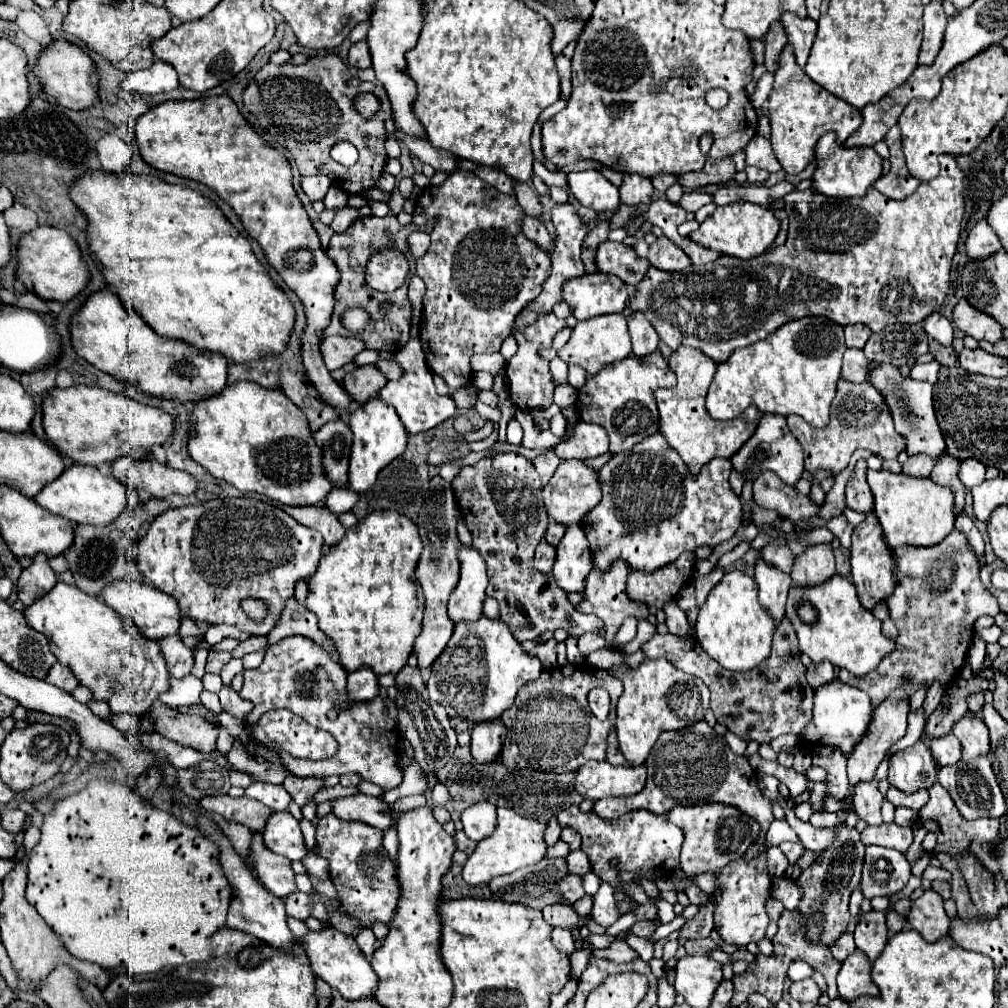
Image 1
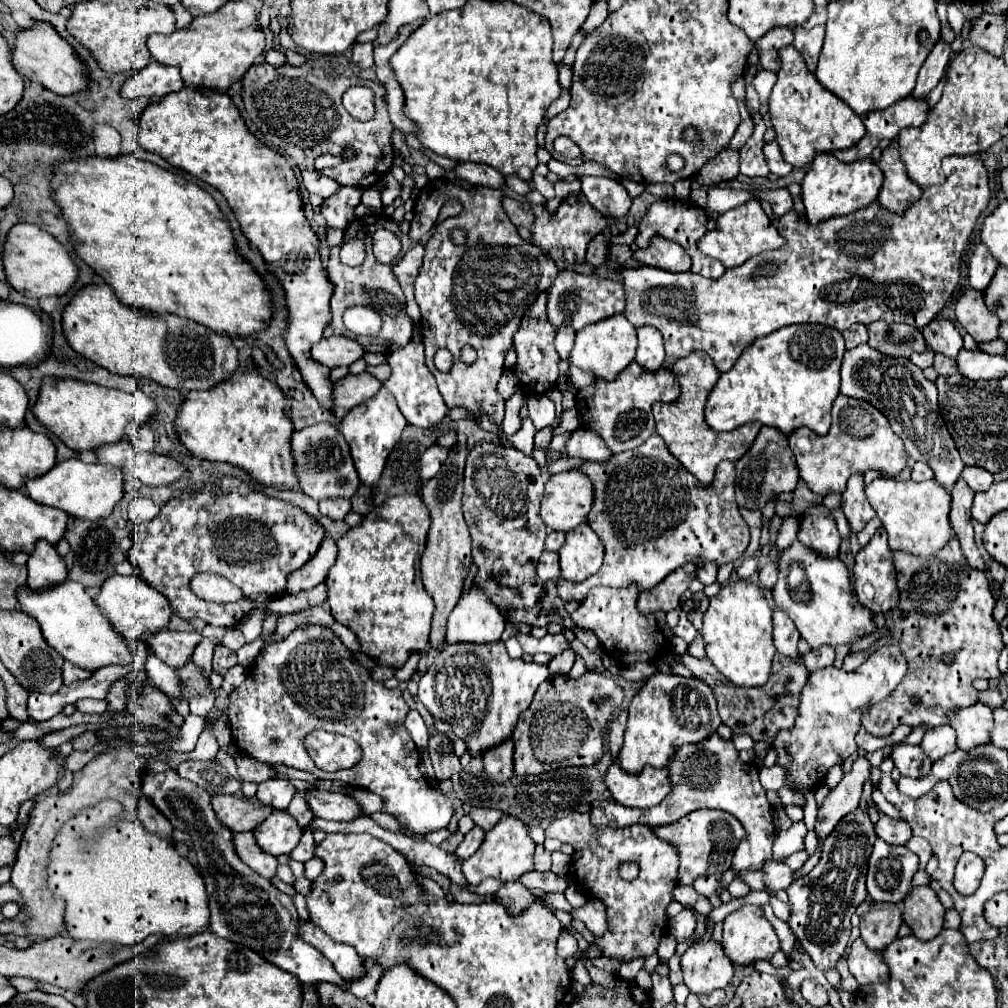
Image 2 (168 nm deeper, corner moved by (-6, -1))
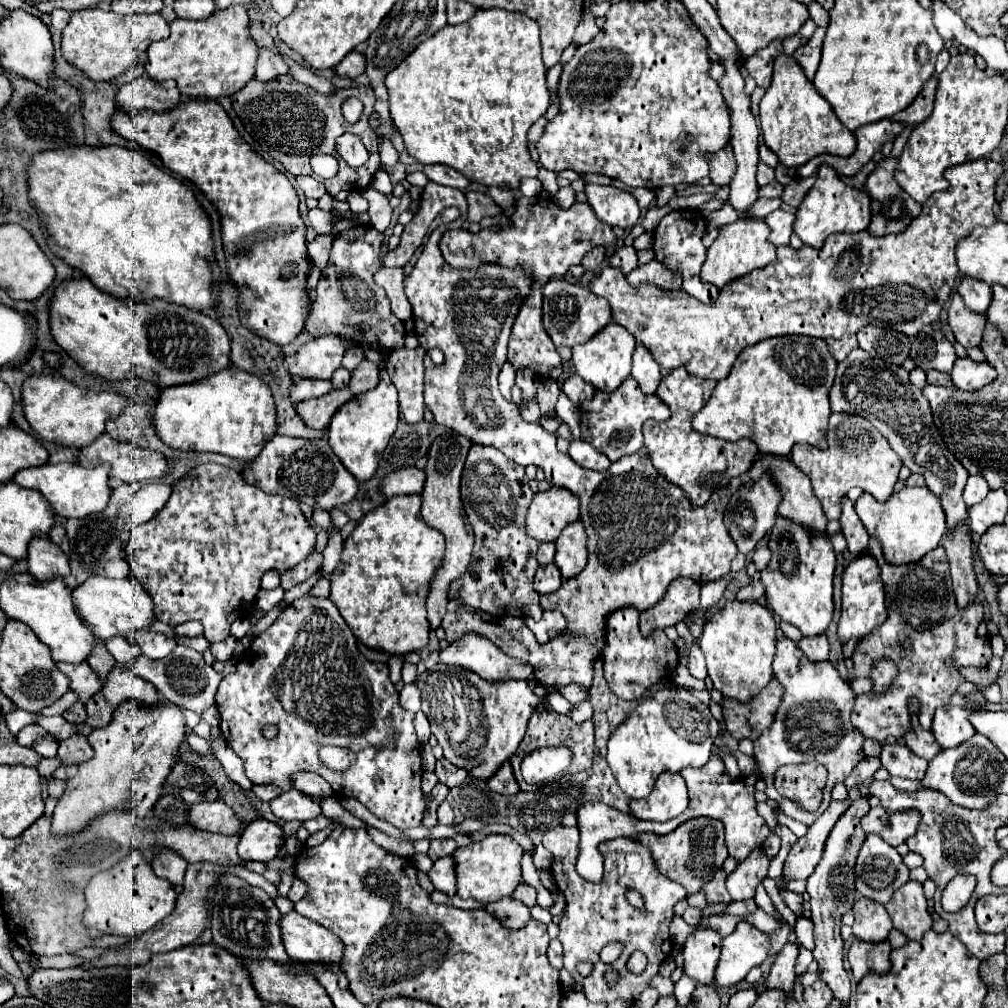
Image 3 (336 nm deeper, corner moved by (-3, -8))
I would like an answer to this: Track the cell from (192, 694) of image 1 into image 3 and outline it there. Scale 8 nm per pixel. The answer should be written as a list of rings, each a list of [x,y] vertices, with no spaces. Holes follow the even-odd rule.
[[[109,639],[105,647],[115,657],[115,661],[121,665],[127,665],[133,659],[141,657],[141,649],[131,639]]]

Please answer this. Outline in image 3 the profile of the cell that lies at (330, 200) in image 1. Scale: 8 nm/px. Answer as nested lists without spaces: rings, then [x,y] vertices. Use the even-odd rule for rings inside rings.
[[[327,233],[327,235],[317,235],[307,247],[309,247],[309,257],[311,261],[317,265],[317,267],[325,267],[327,259],[329,259],[329,253],[331,253],[331,245],[333,245],[333,235]]]

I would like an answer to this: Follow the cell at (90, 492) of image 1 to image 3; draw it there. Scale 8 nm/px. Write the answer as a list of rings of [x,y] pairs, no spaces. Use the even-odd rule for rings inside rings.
[[[57,463],[57,465],[41,465],[41,467],[29,467],[19,471],[13,481],[25,489],[35,489],[39,491],[51,509],[67,519],[83,519],[91,513],[101,513],[105,511],[109,497],[111,497],[111,487],[109,487],[109,467],[107,463],[101,463],[93,469],[85,469],[79,463]]]

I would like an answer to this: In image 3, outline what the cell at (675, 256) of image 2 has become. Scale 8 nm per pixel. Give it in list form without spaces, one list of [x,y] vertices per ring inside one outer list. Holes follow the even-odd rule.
[[[653,259],[653,261],[633,269],[627,275],[627,281],[631,285],[653,283],[653,285],[657,285],[661,289],[679,289],[681,287],[681,273],[679,271],[669,271],[669,267],[665,267],[663,263],[657,263]]]

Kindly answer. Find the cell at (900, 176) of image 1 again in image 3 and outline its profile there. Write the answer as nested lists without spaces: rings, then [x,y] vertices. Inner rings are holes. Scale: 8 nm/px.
[[[889,157],[889,159],[881,159],[877,163],[877,167],[871,171],[871,175],[867,177],[863,189],[871,195],[871,223],[867,227],[867,231],[871,235],[889,235],[889,233],[901,233],[905,231],[905,227],[911,223],[913,217],[917,217],[921,213],[921,205],[911,199],[899,185],[897,181],[893,179],[893,171],[895,171],[895,165],[897,165],[897,159],[895,157]]]

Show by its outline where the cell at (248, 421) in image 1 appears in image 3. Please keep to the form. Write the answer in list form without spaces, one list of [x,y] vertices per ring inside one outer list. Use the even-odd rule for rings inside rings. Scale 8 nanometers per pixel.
[[[229,367],[209,379],[161,391],[153,413],[157,435],[173,449],[221,453],[245,463],[257,459],[265,443],[277,433],[277,413],[269,387],[257,375]]]

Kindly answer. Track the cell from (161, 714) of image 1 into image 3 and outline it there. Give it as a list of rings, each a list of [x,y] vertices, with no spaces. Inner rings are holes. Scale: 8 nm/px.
[[[117,663],[107,675],[103,689],[85,703],[89,715],[87,723],[95,729],[109,725],[115,709],[125,701],[139,701],[149,709],[159,703],[159,693],[149,681],[133,675],[133,671]]]

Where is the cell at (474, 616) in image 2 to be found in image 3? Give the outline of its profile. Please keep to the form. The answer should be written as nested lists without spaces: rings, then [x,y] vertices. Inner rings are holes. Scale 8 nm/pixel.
[[[465,635],[465,639],[459,639],[457,643],[441,649],[439,655],[441,663],[471,669],[489,681],[507,677],[527,679],[533,675],[533,667],[523,667],[519,659],[505,655],[483,635]]]

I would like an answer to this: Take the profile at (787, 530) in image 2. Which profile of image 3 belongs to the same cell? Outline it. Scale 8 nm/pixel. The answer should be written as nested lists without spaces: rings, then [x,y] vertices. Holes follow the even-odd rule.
[[[765,545],[765,547],[759,547],[759,549],[753,553],[753,563],[757,565],[759,571],[769,563],[769,559],[771,559],[771,551],[769,551],[767,545]]]

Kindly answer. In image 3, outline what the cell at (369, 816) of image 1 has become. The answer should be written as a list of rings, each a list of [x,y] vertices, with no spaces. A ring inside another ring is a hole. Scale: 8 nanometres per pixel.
[[[289,789],[287,793],[281,793],[277,799],[273,799],[271,803],[271,811],[277,819],[283,821],[309,821],[321,815],[321,805],[317,801],[313,801],[309,795]]]

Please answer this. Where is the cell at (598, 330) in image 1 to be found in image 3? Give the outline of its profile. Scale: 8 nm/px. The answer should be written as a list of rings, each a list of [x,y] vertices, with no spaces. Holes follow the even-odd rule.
[[[609,323],[603,327],[595,337],[591,337],[587,343],[573,347],[573,363],[575,363],[575,373],[583,377],[585,381],[593,383],[601,391],[615,391],[625,377],[631,373],[631,355],[635,351],[635,339],[625,331],[625,327],[617,323]]]

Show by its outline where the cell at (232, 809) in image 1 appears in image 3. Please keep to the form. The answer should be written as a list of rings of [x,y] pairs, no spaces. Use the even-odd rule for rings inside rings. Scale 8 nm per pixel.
[[[223,799],[191,805],[189,821],[197,829],[221,835],[239,835],[245,827],[245,821]]]

